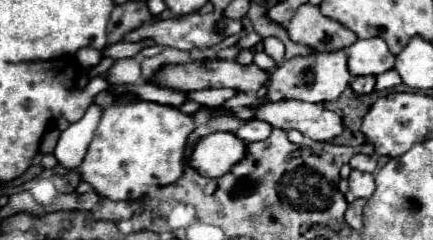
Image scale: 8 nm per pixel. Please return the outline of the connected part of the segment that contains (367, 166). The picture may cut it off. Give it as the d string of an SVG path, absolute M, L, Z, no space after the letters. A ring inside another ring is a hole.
M354 155L350 159L350 167L358 169L358 171L364 171L364 173L374 173L376 171L376 161L378 161L376 155L372 155L372 157L368 157L368 155Z

